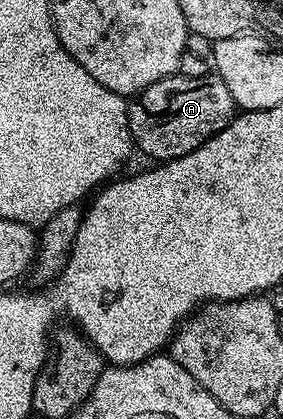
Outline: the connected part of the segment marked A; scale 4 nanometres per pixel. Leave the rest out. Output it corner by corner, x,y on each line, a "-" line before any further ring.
174,74
147,86
142,92
128,101
129,129
138,153
150,156
150,161
164,162
174,160
183,154
191,154
203,142
207,142
216,132
222,132
235,115
235,105
227,86
216,75
203,78
187,78

